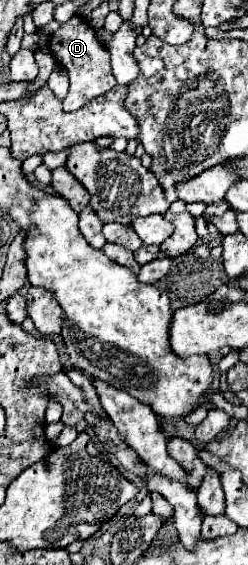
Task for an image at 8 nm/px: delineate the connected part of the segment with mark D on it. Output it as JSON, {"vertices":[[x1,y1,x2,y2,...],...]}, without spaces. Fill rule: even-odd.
{"vertices":[[73,16,69,22,61,24,61,28,51,34,51,52,57,56,55,58,57,64,67,68,69,80,71,80,69,94,63,100,63,110,75,112,87,102,91,102,91,98,97,98,115,86,115,76,111,74,111,62,109,62,107,48,95,36,95,30,87,24,85,18]]}

